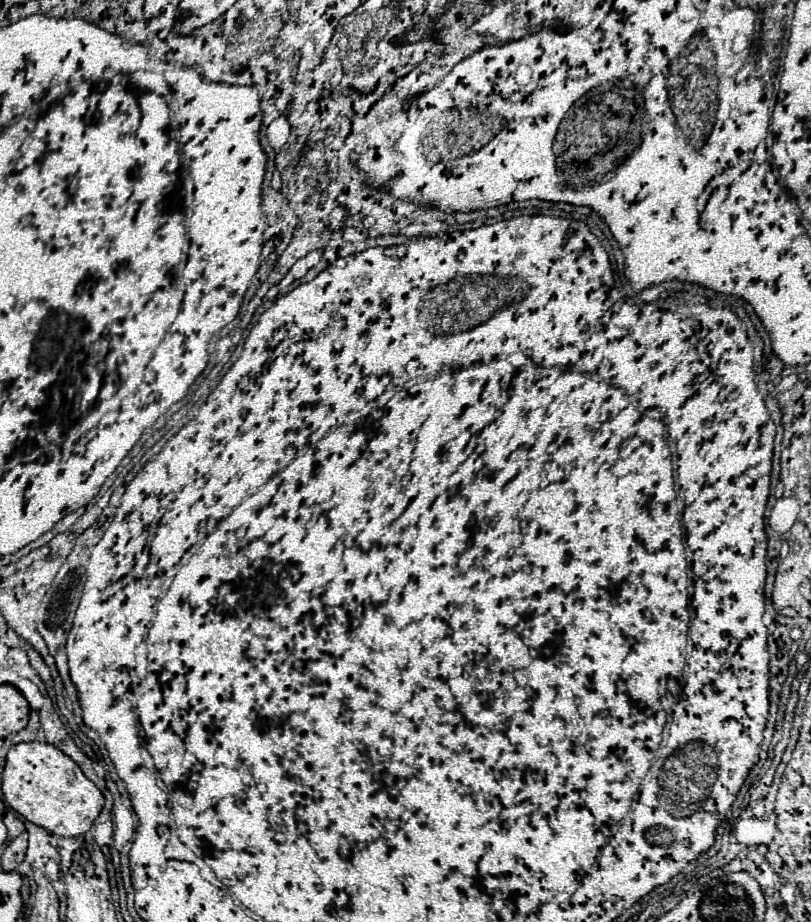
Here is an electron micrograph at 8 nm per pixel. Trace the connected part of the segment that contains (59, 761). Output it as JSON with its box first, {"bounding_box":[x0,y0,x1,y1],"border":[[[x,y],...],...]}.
{"bounding_box":[1,740,103,838],"border":[[[31,740],[19,742],[7,752],[5,770],[1,774],[1,800],[5,808],[17,812],[31,824],[45,828],[49,834],[77,838],[97,820],[103,794],[69,756],[45,740]]]}

